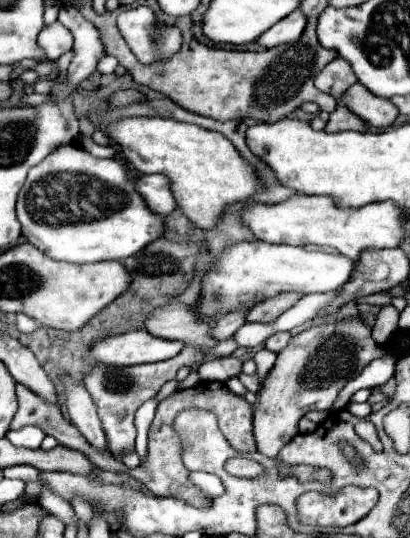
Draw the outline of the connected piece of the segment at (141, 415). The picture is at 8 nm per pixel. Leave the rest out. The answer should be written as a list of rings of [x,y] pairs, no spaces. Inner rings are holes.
[[[153,398],[153,400],[147,400],[135,414],[135,426],[137,426],[135,450],[141,460],[145,460],[145,456],[147,456],[147,430],[149,430],[153,416],[155,416],[155,408],[157,408],[157,400]]]

